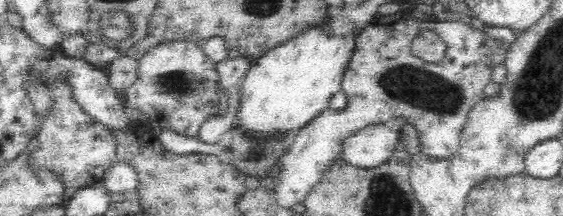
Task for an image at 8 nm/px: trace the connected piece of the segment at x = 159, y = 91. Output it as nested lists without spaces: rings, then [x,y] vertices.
[[[182,40],[168,41],[153,46],[139,60],[137,79],[127,90],[128,101],[136,108],[142,109],[150,117],[150,128],[154,135],[160,134],[160,130],[169,126],[178,134],[195,136],[199,124],[207,117],[218,113],[217,85],[219,76],[213,61],[204,54],[199,44]]]

